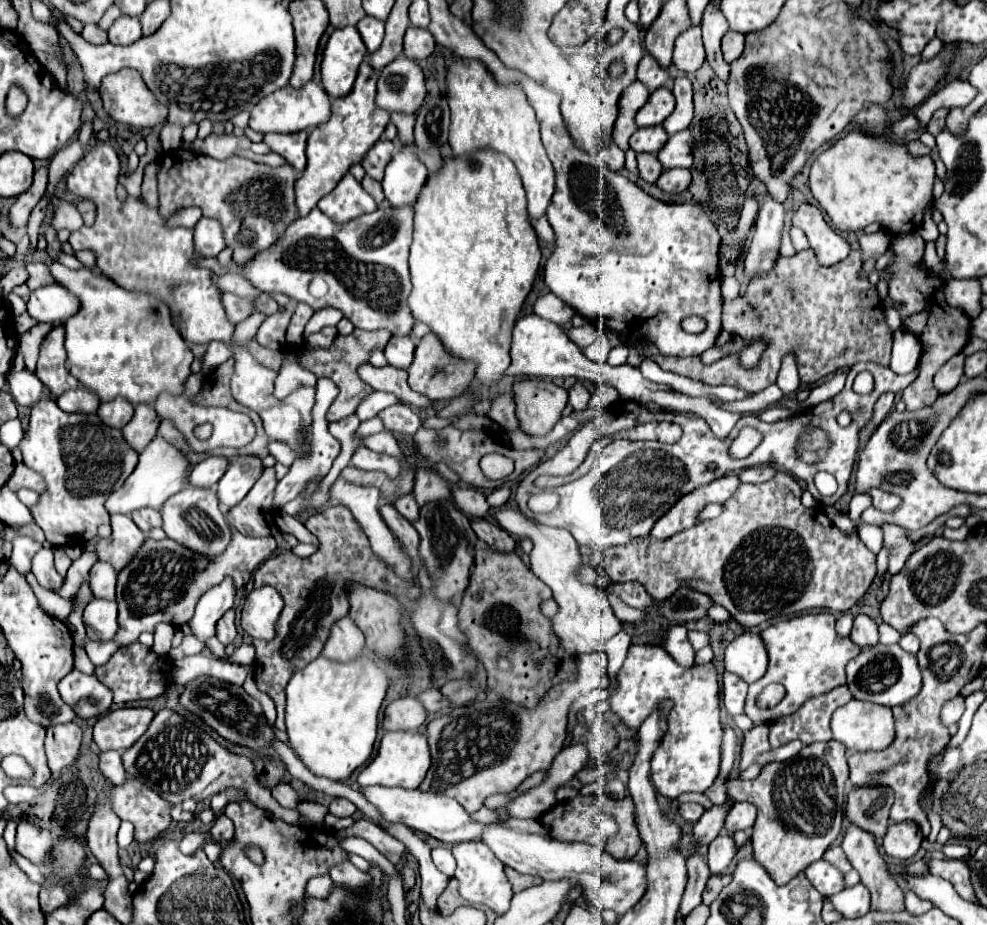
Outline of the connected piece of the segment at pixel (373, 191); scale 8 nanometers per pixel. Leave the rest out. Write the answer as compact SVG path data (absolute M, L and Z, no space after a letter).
M368 175L364 177L364 181L362 181L362 187L366 189L366 193L370 193L372 197L374 197L374 201L378 203L378 205L384 205L384 195L382 195L382 185L378 183L378 181L374 181L374 179L370 179Z

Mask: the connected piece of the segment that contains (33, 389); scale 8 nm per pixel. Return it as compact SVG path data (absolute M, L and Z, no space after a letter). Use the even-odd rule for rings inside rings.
M26 369L10 371L8 385L10 385L10 393L18 405L33 406L42 397L40 379Z

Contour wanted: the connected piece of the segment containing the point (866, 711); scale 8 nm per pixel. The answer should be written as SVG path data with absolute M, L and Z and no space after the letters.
M848 701L832 715L834 739L840 739L848 749L878 751L886 749L894 741L894 717L892 709L866 703Z

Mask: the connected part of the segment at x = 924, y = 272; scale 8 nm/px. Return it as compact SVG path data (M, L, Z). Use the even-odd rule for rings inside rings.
M918 233L898 235L896 239L892 239L892 249L896 251L898 259L894 265L888 267L894 273L888 295L896 303L902 303L902 307L896 307L902 315L902 325L910 329L920 339L920 343L926 347L926 351L922 351L922 357L920 357L922 371L918 379L910 387L906 387L902 393L902 401L906 403L906 409L914 411L918 407L926 407L938 397L938 391L932 385L932 377L950 357L958 355L958 351L962 351L964 345L968 343L970 319L964 315L964 311L954 309L946 303L944 287L938 277L934 277L928 269L920 269L914 265L924 255L924 239Z

